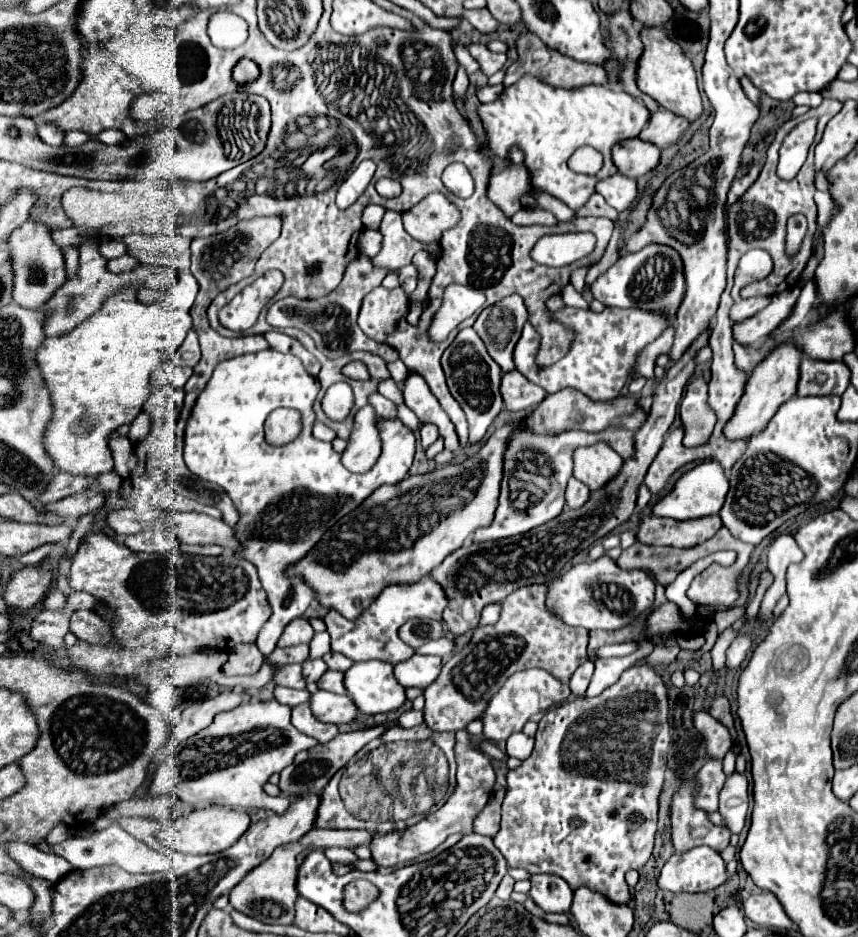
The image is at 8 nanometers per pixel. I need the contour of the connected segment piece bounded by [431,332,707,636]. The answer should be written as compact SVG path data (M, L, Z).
M707 332L683 354L679 362L675 362L665 378L659 382L655 394L653 394L653 404L647 422L639 432L635 432L633 446L635 454L627 458L615 478L607 482L601 490L591 492L591 498L577 510L565 508L557 518L551 522L537 526L535 530L529 530L527 534L515 536L515 538L505 538L503 542L483 542L479 546L475 544L465 544L455 554L449 554L433 572L431 576L447 590L447 596L451 598L447 610L443 612L443 624L453 636L459 636L471 628L477 626L481 610L491 604L491 602L501 602L507 598L513 590L529 584L545 584L551 578L555 578L563 566L581 550L593 546L601 538L605 538L609 532L613 532L619 524L627 522L635 510L635 500L637 500L637 488L643 482L649 464L657 456L663 438L669 430L669 426L675 420L675 410L677 404L681 402L683 388L687 386L691 374L695 372L695 362L693 354L697 348L707 346Z

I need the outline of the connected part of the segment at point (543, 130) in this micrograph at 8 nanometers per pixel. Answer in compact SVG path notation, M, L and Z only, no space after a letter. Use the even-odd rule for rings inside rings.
M523 76L519 82L505 88L503 94L495 102L481 104L479 116L481 116L483 128L487 132L487 146L493 154L507 158L507 150L513 144L517 144L525 152L525 166L531 172L533 188L549 192L551 196L563 200L569 208L575 210L575 208L581 208L589 200L589 196L595 192L595 182L599 178L607 178L617 172L611 162L611 146L625 138L639 136L641 128L647 124L649 110L641 102L637 102L633 96L629 96L621 90L619 92L611 90L609 86L593 86L591 84L591 86L579 86L579 88L567 90L567 88L549 86L533 76ZM579 146L593 146L603 154L603 168L599 170L597 176L585 176L585 174L577 174L577 172L569 170L567 160Z

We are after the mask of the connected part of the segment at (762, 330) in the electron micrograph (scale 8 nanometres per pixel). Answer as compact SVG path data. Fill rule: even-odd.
M797 288L771 296L771 304L765 310L761 310L759 314L755 314L755 318L749 318L747 322L739 322L739 326L733 328L735 340L751 344L757 338L771 336L791 316L795 302L797 302Z

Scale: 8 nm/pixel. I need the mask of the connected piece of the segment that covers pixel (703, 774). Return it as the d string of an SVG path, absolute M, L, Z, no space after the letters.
M711 760L707 762L701 770L699 770L699 788L695 788L695 806L697 810L707 810L707 812L715 812L717 804L719 804L719 792L725 784L725 774L721 768L721 762Z

